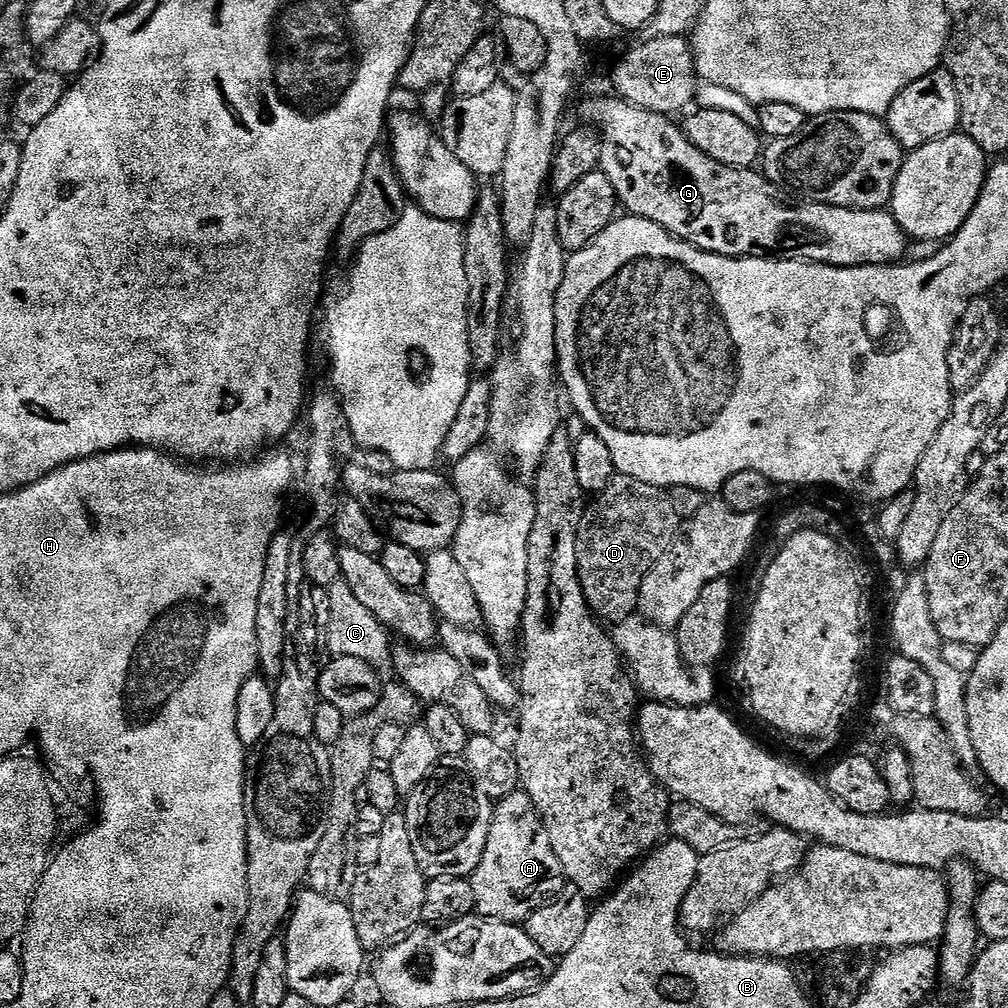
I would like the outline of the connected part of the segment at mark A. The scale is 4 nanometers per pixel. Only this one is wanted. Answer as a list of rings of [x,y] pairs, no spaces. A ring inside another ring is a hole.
[[[522,790],[495,801],[486,850],[482,850],[482,862],[478,862],[470,879],[474,886],[475,915],[503,924],[523,925],[534,910],[556,899],[564,888],[566,877],[554,846],[550,846],[550,834],[546,834],[534,802]]]

